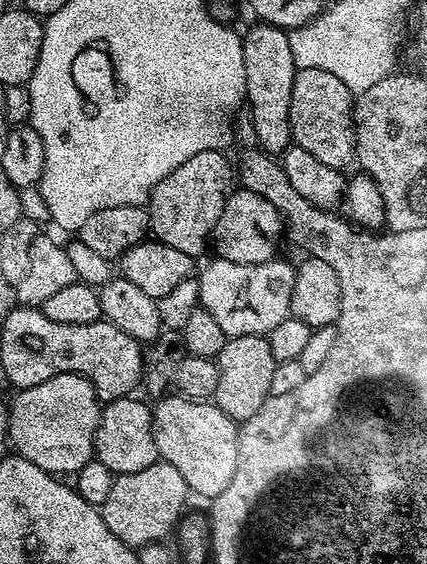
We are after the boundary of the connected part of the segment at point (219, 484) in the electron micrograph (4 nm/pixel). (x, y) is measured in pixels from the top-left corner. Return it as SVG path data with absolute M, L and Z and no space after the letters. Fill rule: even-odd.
M181 396L159 398L153 403L154 435L161 461L172 464L184 476L187 491L213 500L236 476L239 423L229 418L213 401L197 402Z

